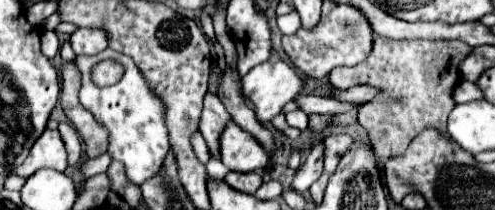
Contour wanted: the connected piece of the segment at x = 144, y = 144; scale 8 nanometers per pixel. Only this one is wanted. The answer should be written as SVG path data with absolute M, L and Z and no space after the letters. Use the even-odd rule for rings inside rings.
M105 49L99 55L77 55L75 65L81 71L81 91L79 99L81 105L87 107L95 119L99 119L111 133L111 157L121 161L127 169L127 177L141 185L145 179L155 175L161 169L161 163L169 151L169 139L167 139L167 121L163 119L163 99L159 95L151 95L151 87L147 87L147 79L143 79L143 73L133 63L131 57L119 55L117 51ZM103 59L115 59L125 67L125 75L119 83L111 87L95 87L91 83L91 67L97 61Z

